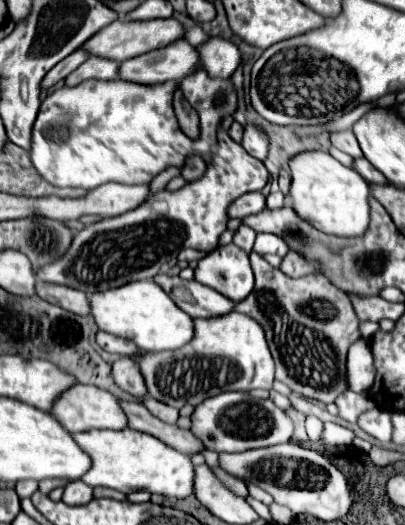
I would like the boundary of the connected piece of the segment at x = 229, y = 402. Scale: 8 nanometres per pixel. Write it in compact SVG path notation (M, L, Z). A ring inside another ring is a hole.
M222 392L196 406L192 414L192 432L204 442L208 450L216 452L244 452L250 448L264 448L286 442L292 432L292 420L270 398L254 398L248 392Z

